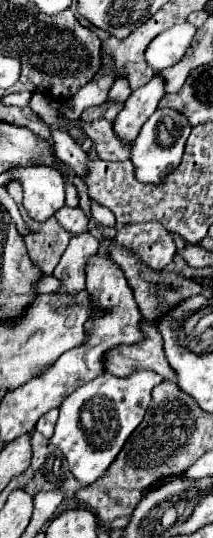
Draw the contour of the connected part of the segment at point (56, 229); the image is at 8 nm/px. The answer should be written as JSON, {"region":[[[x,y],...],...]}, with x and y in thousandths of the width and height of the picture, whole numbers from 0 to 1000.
{"region":[[[103,398],[103,405],[150,428],[150,435],[113,439],[141,480],[178,498],[197,498],[207,509],[244,509],[338,439],[282,420],[254,401],[202,414],[141,409],[131,398]]]}

